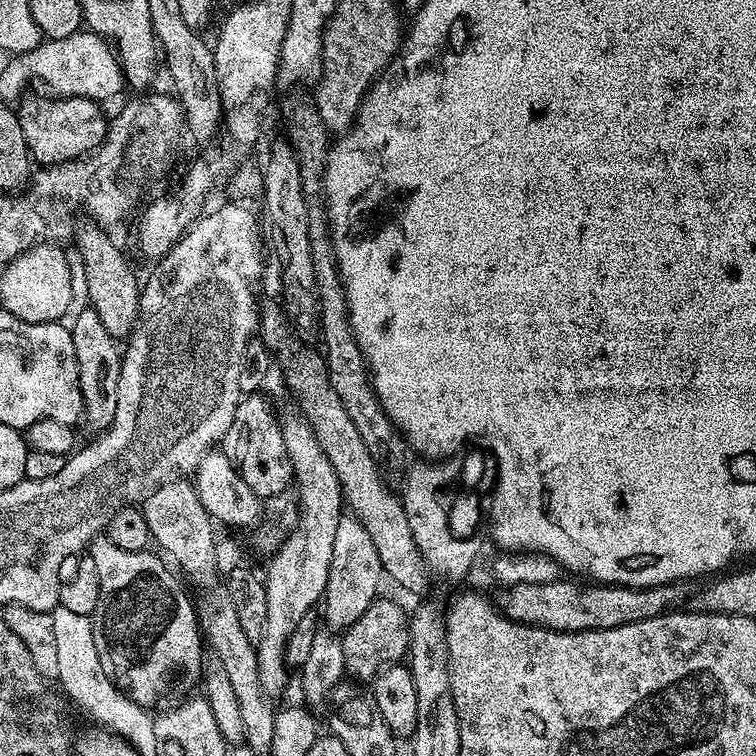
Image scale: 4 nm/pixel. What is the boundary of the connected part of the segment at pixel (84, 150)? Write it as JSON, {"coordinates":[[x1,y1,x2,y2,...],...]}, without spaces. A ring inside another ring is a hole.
{"coordinates":[[32,96,21,99,18,115,22,134,26,138,28,155,37,165,51,166,67,160,79,160,94,152,104,141,108,132,109,121,100,113,101,105,85,96,66,96,47,100,44,96],[20,107,20,108,19,108]]}

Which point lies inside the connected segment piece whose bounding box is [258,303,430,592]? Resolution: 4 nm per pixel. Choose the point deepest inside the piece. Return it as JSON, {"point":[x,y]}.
{"point":[362,488]}

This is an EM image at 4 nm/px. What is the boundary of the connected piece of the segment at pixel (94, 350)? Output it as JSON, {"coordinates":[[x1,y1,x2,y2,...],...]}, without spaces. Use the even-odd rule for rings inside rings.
{"coordinates":[[91,310,80,312,76,321,70,324,72,337,74,338,74,354,78,358,78,378,82,390,82,402,84,403,83,423,93,428,93,433,99,434,106,431,114,422,114,410,118,407,118,374,120,373,120,361,122,359,121,349,116,349,117,337,108,333,106,326,102,326,102,318]]}

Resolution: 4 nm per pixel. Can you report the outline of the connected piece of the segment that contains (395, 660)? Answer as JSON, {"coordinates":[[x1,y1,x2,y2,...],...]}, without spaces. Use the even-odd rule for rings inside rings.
{"coordinates":[[377,598,354,622,354,626,343,629,339,637,344,659,344,671,356,680,371,682,383,669,393,664,399,664,408,655,408,621,409,617,392,600]]}

